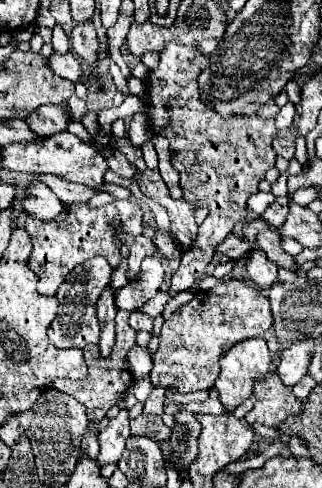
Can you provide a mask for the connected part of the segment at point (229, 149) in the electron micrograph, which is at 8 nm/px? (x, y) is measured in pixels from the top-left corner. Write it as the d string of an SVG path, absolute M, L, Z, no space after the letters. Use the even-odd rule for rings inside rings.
M165 43L159 51L157 67L149 69L145 81L145 111L149 125L155 135L163 135L169 141L171 165L179 171L183 199L195 207L209 209L207 219L199 225L193 247L183 253L181 265L171 277L171 295L191 289L193 283L203 277L215 247L237 223L243 223L249 195L259 191L259 181L265 179L265 171L275 165L277 157L271 141L277 133L275 115L279 107L273 101L267 101L259 115L219 115L199 99L197 77L209 65L211 57L197 47Z

